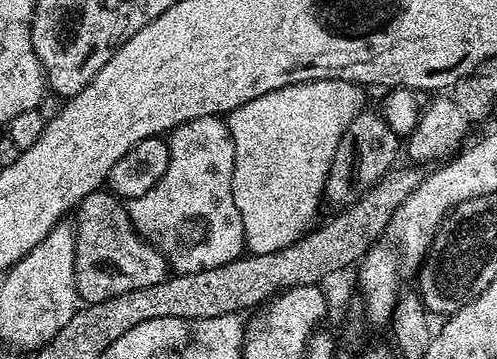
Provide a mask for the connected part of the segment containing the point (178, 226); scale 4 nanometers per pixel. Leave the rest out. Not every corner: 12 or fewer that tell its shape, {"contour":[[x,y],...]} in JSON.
{"contour":[[203,116],[167,137],[127,201],[173,273],[245,255],[234,138]]}

